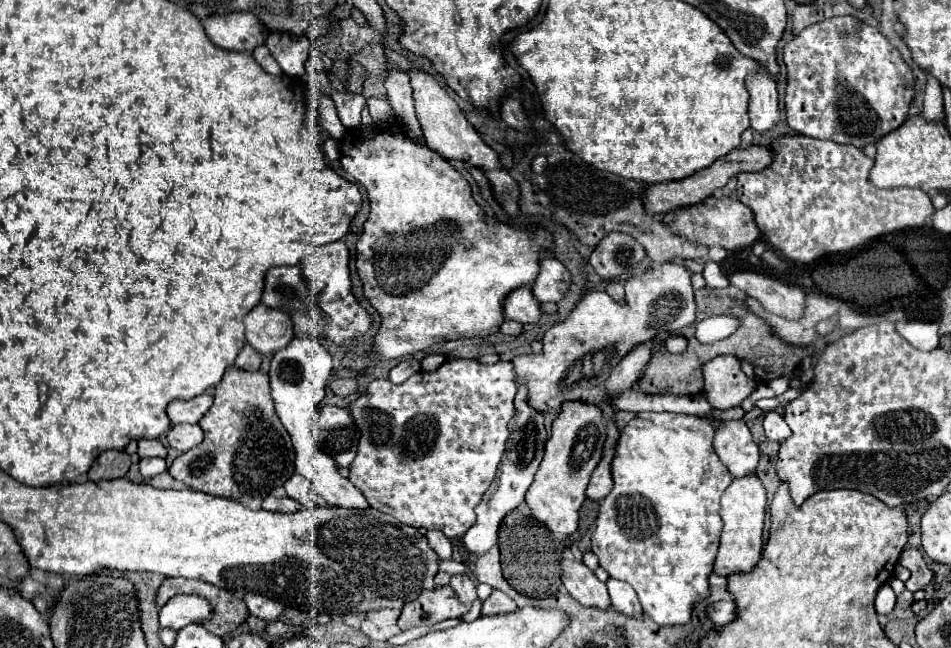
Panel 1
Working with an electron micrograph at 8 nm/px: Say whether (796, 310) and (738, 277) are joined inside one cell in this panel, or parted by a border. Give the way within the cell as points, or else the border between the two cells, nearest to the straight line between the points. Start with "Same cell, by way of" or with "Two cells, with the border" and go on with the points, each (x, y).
Same cell, by way of (769, 299), (753, 280)

